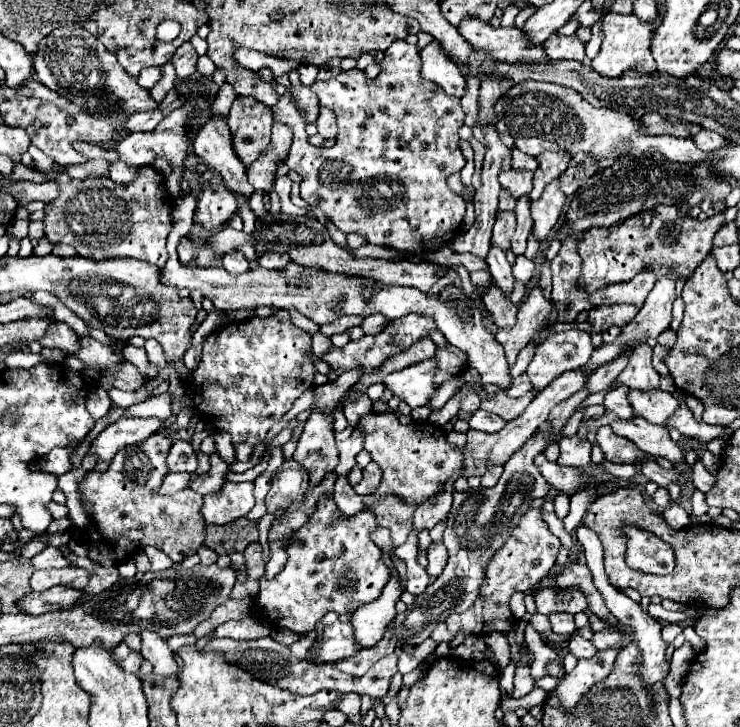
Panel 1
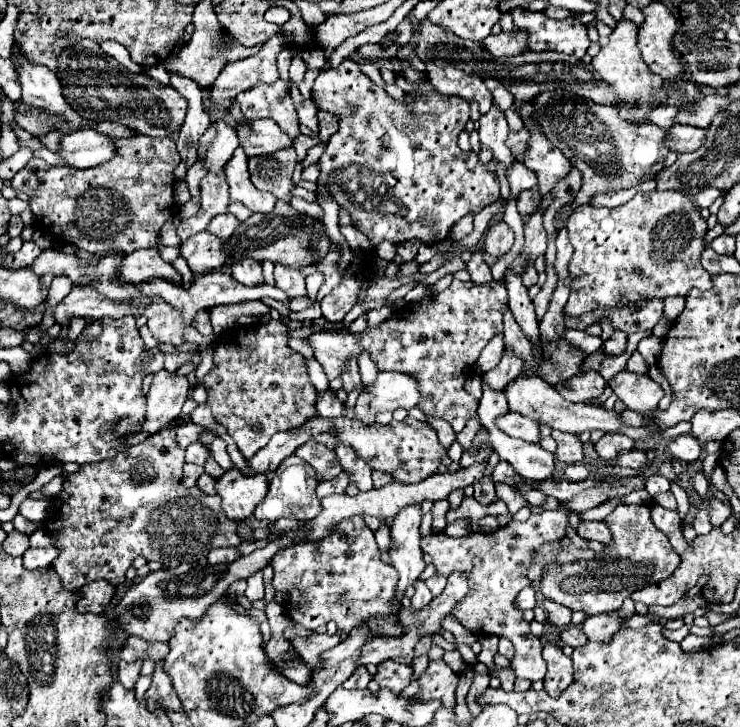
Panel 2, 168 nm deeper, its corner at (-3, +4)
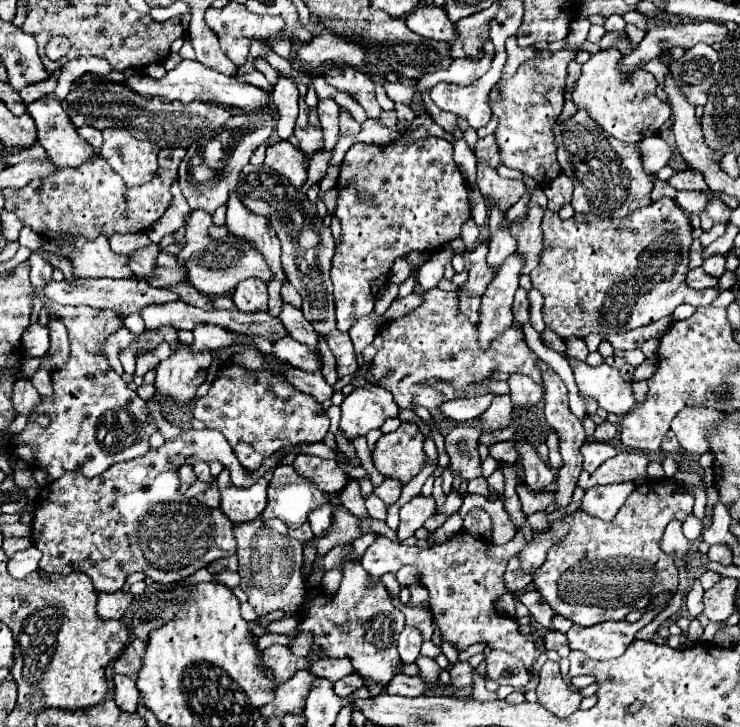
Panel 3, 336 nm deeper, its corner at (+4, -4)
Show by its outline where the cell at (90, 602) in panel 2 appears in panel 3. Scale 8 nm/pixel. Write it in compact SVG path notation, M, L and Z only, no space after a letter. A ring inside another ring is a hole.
M118 590L114 594L108 594L108 592L100 592L98 594L98 614L106 620L110 618L124 618L124 614L128 612L130 604L132 604L134 596L124 592L124 590Z

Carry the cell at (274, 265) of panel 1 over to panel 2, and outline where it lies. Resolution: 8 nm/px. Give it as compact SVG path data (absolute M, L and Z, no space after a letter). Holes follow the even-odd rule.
M275 264L275 286L281 288L283 292L287 292L289 298L297 298L297 296L305 296L305 276L301 274L301 270L293 270L287 266L279 266Z

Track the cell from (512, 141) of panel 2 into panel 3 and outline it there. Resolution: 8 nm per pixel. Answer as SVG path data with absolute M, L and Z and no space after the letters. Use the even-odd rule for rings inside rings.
M494 136L478 138L476 146L474 146L474 154L476 154L478 162L486 162L490 166L500 166L500 156L498 156L498 146L496 146Z

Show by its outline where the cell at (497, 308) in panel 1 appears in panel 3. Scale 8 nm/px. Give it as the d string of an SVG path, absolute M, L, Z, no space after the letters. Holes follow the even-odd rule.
M512 374L510 380L510 398L512 398L512 404L516 408L524 408L524 410L534 410L540 400L542 400L542 388L538 384L534 384L528 376L522 376L522 374Z

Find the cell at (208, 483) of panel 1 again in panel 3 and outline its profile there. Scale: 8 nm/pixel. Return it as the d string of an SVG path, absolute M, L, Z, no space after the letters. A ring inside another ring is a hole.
M208 488L206 492L198 494L198 496L196 496L196 500L198 500L198 502L202 502L204 506L218 508L218 502L220 502L220 492L218 492L218 488Z

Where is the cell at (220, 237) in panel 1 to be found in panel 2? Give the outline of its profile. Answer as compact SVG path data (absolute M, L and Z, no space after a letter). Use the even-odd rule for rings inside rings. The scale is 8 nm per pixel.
M205 230L205 232L193 234L193 238L181 244L181 256L187 260L193 274L205 274L225 264L223 246L225 246L223 238Z

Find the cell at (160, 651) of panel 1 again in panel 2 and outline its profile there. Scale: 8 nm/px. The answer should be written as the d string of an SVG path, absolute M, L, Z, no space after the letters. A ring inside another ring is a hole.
M163 660L155 662L153 684L147 690L147 698L149 698L151 708L153 706L161 706L163 710L183 710L173 686L171 686L171 680L169 680L169 676L163 670Z

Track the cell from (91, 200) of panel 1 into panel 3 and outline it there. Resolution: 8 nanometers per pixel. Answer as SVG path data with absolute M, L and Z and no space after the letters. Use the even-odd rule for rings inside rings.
M184 148L160 150L156 176L144 186L128 188L108 162L96 154L80 168L60 168L46 178L28 182L20 190L6 188L2 196L6 200L6 210L14 212L22 224L30 226L36 234L74 234L80 240L94 240L98 234L146 232L172 204L170 186L178 176L178 166L184 156Z

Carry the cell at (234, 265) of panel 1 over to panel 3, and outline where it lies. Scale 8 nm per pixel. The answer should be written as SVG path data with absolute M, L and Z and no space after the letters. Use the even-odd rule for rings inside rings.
M248 278L240 282L232 296L236 308L244 314L252 312L268 312L268 294L266 294L266 282L260 278Z

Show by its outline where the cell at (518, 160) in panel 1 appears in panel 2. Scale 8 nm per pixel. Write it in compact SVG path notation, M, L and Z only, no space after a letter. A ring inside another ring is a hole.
M515 160L513 166L507 170L507 180L509 180L509 186L511 186L511 194L513 196L517 196L521 190L533 188L537 184L537 176L533 174L533 170L529 170L519 160Z

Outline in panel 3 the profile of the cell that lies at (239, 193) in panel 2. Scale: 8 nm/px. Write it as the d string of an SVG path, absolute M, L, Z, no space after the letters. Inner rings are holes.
M236 194L230 196L226 206L228 206L226 226L230 234L250 242L266 258L266 264L270 266L274 280L286 284L286 274L280 266L280 242L274 236L274 230L270 230L270 222L246 210Z

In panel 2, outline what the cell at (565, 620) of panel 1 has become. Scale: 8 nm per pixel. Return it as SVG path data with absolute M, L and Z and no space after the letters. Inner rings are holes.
M543 600L543 610L547 612L547 622L549 624L553 624L553 626L557 626L559 630L563 630L563 628L567 628L569 624L571 624L571 610L569 608L565 608L565 606L561 606L561 604L557 604L557 602L551 602L551 600Z

